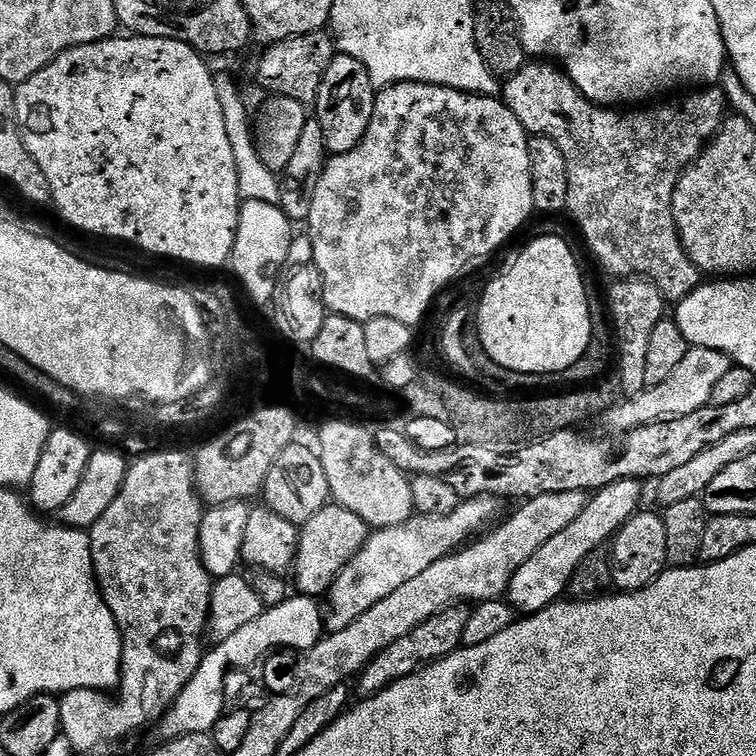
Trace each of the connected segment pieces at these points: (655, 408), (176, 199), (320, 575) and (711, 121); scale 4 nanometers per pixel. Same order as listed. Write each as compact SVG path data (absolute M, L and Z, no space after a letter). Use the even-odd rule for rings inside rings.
M689 347L686 358L682 358L681 364L674 369L674 374L670 374L670 378L666 378L666 382L658 382L658 386L653 388L645 387L637 396L621 399L609 412L604 413L603 423L608 423L612 427L609 429L619 434L650 426L659 420L674 420L677 416L694 414L694 410L702 410L710 404L710 390L714 390L714 385L733 366L725 352Z
M123 35L66 50L15 89L16 127L20 129L26 150L34 162L38 162L42 174L46 174L46 182L50 182L52 191L51 203L56 204L66 223L92 236L109 236L112 240L137 244L142 251L165 256L168 260L181 260L184 264L197 264L200 268L220 268L223 264L225 267L232 258L242 201L238 190L238 170L234 166L234 150L230 150L226 118L222 118L222 105L218 102L216 76L208 69L209 61L196 49L186 46L186 42L153 36Z
M330 502L310 522L300 528L300 541L296 547L296 561L292 563L290 576L296 579L294 588L301 596L320 598L331 588L332 583L338 578L340 571L368 541L370 529L358 514L350 514L341 504Z
M552 62L525 63L524 67L518 69L513 76L507 77L502 84L502 99L504 103L508 105L508 109L518 118L518 122L522 122L522 126L527 132L533 136L550 138L558 146L558 150L562 150L562 154L566 154L566 166L568 167L568 177L570 178L570 194L568 195L566 212L567 215L570 214L576 219L577 226L584 231L584 240L588 243L589 250L596 255L597 262L612 275L612 278L640 277L652 281L660 293L672 302L679 302L682 298L686 298L695 288L700 287L702 283L702 273L700 269L690 262L686 250L680 245L680 237L675 234L669 235L670 237L664 236L664 224L671 225L673 223L672 195L676 190L676 184L680 181L681 174L700 157L708 141L715 136L716 131L720 129L720 125L726 119L726 101L724 93L719 87L708 86L697 92L700 92L697 96L688 96L685 100L672 100L669 104L657 103L655 106L641 107L644 108L641 112L632 112L636 110L617 110L612 106L597 106L579 92L567 72L561 70Z

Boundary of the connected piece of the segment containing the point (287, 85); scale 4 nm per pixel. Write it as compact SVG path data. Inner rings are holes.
M324 30L280 40L277 44L267 45L263 51L256 64L256 80L265 88L265 93L289 96L294 98L294 102L302 102L305 106L315 105L326 66L330 66L338 54L335 39Z

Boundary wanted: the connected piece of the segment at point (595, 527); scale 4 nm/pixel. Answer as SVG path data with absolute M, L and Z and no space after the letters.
M619 480L605 488L597 488L589 495L586 510L582 510L582 514L578 514L578 518L574 518L574 522L570 522L570 526L566 526L566 530L554 534L554 538L550 538L550 542L546 542L546 546L538 546L534 558L522 562L522 566L518 566L518 570L514 570L514 578L510 578L506 599L517 613L531 614L546 610L568 592L568 583L572 581L574 570L578 570L582 558L586 558L586 554L597 552L599 548L605 547L619 532L622 525L631 516L635 516L637 512L641 511L640 499L643 498L644 492L640 488L643 487L639 480Z

